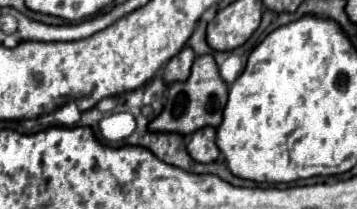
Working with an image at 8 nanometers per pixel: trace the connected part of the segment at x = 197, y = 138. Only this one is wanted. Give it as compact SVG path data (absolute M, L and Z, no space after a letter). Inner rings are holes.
M206 126L206 128L200 128L196 130L190 140L188 140L188 152L190 156L196 160L196 162L202 162L202 164L208 164L208 162L214 162L220 154L218 146L216 146L216 128L212 126Z

